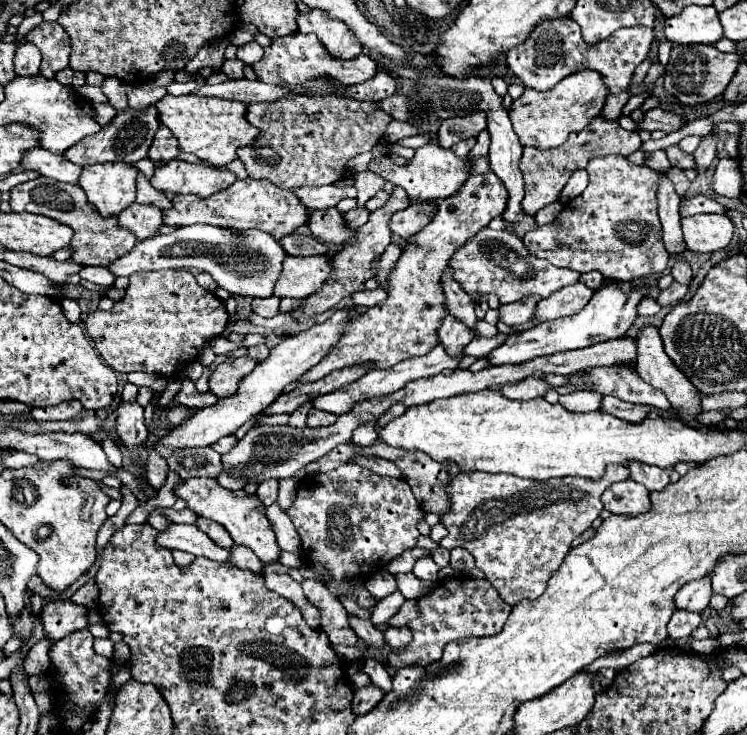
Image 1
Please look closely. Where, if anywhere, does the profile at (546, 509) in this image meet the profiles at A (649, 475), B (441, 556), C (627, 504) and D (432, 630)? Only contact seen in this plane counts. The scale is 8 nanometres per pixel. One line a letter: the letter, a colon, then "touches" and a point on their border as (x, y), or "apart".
A: touches (628, 471)
B: touches (445, 547)
C: touches (604, 491)
D: touches (497, 591)

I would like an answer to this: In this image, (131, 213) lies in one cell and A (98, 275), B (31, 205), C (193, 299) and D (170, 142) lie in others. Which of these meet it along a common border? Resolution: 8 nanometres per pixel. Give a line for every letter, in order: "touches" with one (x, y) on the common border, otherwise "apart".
A: apart
B: touches (126, 228)
C: apart
D: apart

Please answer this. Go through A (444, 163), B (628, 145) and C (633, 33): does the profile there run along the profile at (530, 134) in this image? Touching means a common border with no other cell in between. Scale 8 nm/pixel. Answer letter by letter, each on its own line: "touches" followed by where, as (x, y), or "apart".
A: apart
B: touches (567, 137)
C: touches (569, 75)

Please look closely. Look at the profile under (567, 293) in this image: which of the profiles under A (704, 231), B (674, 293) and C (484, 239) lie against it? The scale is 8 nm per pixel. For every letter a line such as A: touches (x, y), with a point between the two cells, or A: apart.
A: apart
B: apart
C: touches (561, 289)

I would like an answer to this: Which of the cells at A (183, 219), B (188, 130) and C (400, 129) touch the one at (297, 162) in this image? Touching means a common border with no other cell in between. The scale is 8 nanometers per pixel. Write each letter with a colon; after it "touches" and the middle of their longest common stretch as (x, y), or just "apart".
A: touches (272, 183)
B: touches (252, 125)
C: touches (387, 127)

